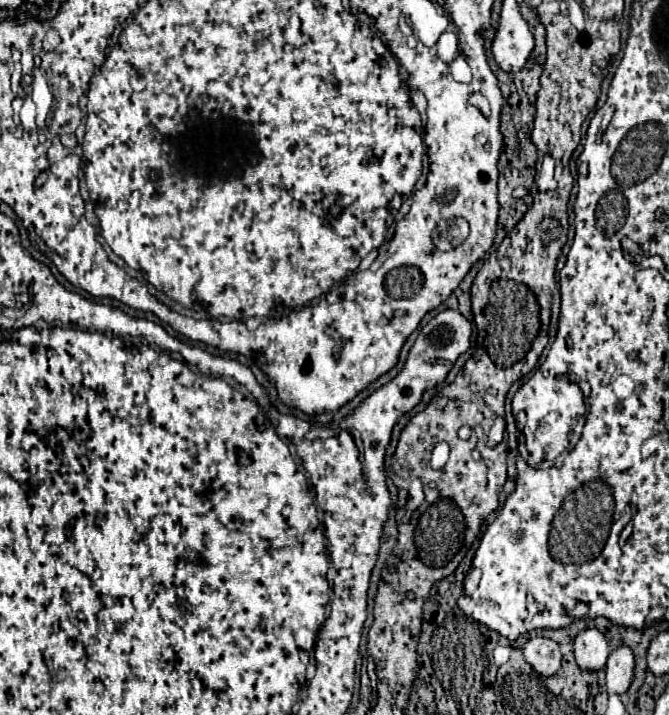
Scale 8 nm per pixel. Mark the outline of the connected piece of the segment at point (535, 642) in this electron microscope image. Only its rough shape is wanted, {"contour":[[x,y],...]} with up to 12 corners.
{"contour":[[534,637],[524,645],[526,661],[542,677],[558,671],[556,641]]}

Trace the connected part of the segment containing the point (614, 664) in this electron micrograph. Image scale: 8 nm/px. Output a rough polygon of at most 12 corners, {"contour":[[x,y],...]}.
{"contour":[[620,645],[608,657],[606,687],[622,695],[634,679],[634,655]]}

